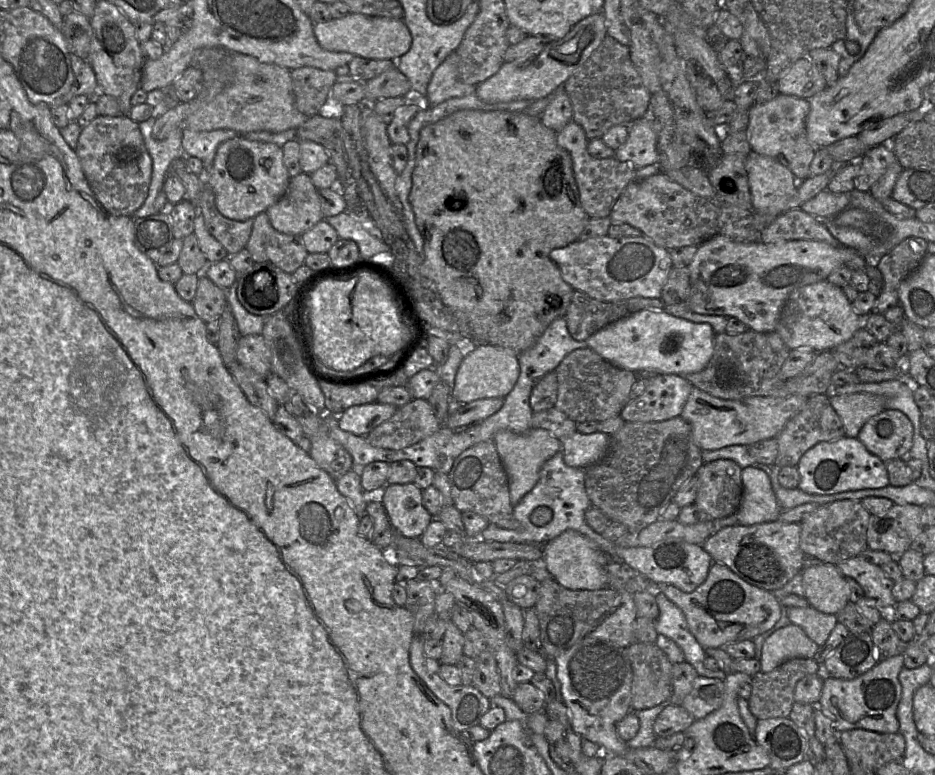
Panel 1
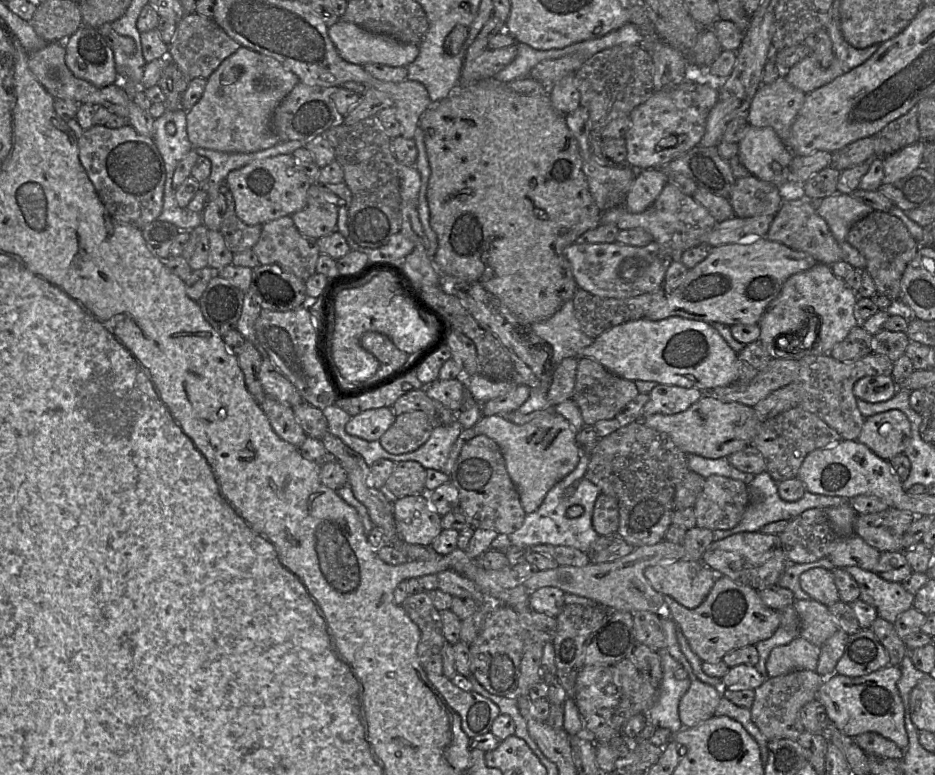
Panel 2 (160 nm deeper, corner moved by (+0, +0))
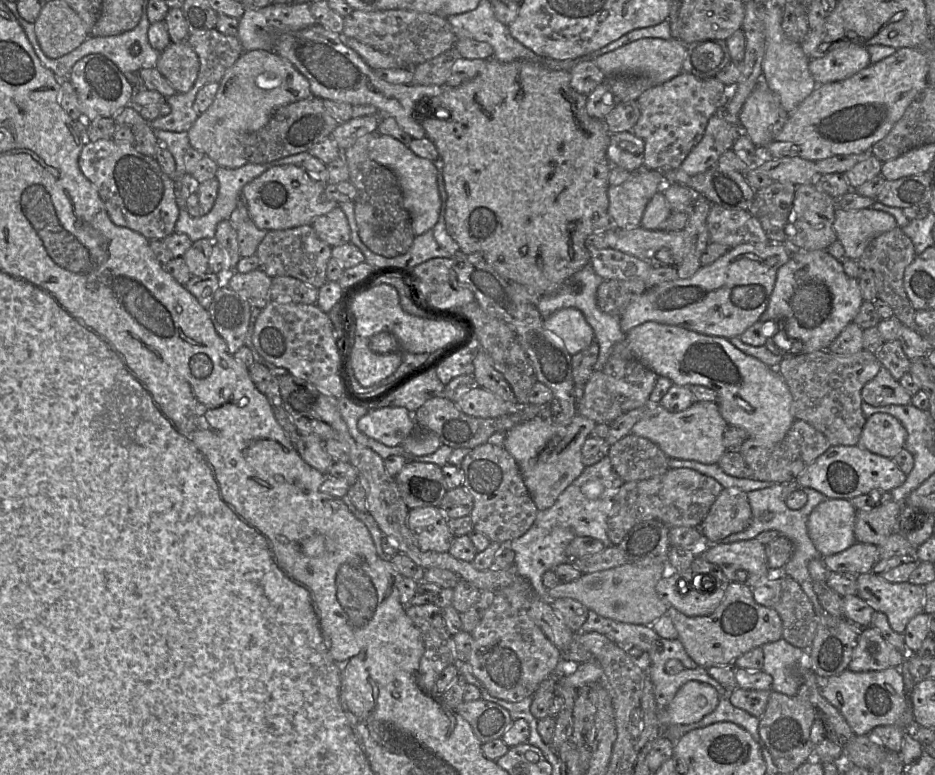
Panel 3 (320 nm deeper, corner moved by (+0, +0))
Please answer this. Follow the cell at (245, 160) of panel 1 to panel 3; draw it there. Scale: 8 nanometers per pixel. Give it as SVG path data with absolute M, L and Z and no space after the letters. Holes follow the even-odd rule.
M274 166L246 184L241 193L250 218L258 229L286 230L311 226L312 222L339 205L325 196L325 186L313 179L301 166Z

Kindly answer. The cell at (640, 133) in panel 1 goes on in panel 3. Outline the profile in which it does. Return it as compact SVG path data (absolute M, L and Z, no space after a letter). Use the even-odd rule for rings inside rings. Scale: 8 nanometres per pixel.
M682 71L660 85L654 85L637 99L640 117L631 130L645 143L643 166L648 170L674 170L680 168L692 149L702 140L709 119L730 99L730 89L717 77L700 78Z

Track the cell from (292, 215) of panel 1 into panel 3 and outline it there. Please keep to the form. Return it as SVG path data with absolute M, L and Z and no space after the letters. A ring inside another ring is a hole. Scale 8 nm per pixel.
M340 205L317 217L311 224L317 236L331 247L350 242L351 229Z

